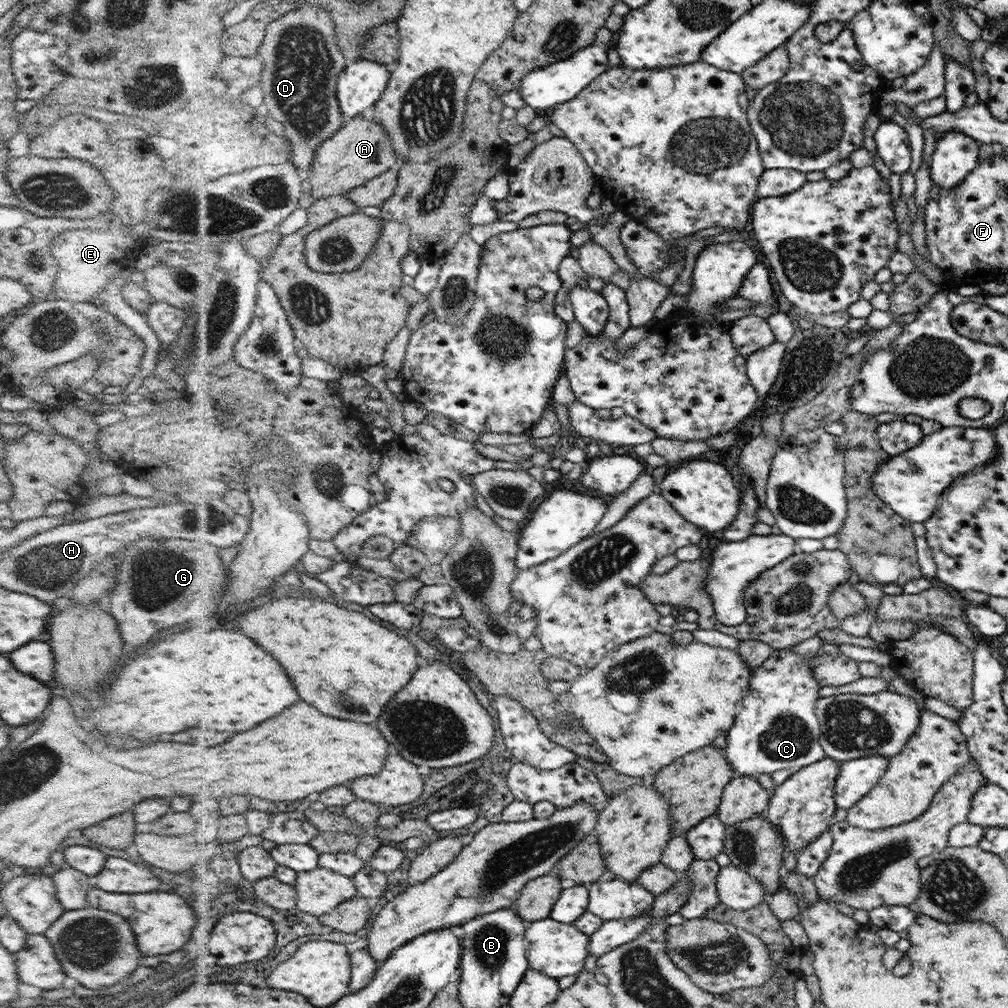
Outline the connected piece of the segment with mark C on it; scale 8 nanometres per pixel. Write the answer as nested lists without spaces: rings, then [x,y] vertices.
[[[779,649],[776,656],[770,655],[752,670],[750,690],[737,705],[737,720],[728,732],[725,749],[736,776],[772,775],[778,770],[795,773],[828,757],[821,746],[821,722],[817,718],[822,686],[805,658],[791,649]]]

